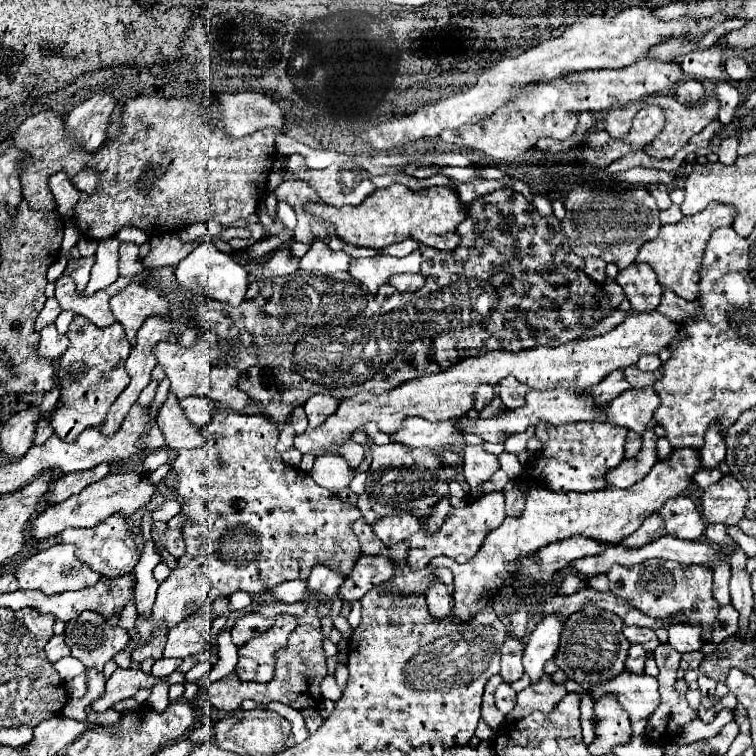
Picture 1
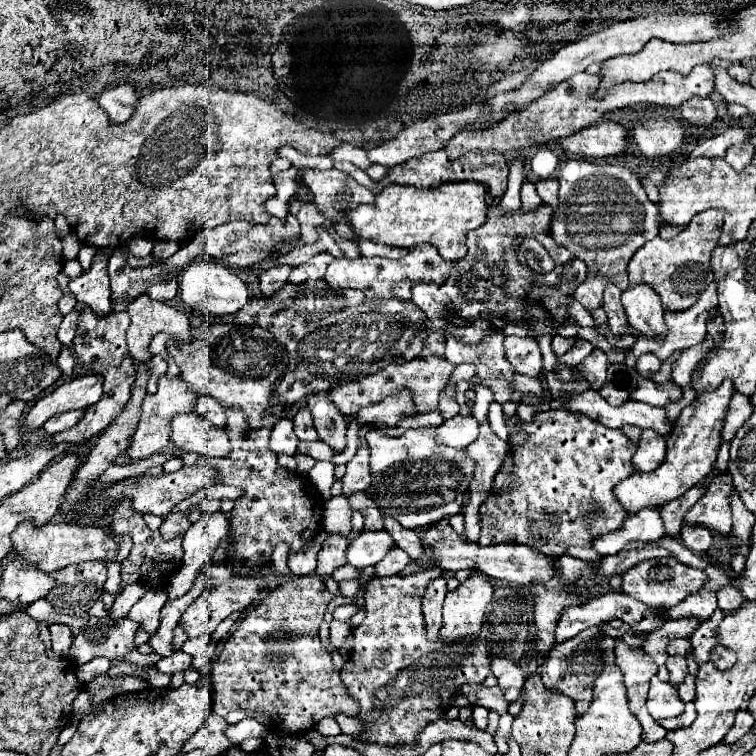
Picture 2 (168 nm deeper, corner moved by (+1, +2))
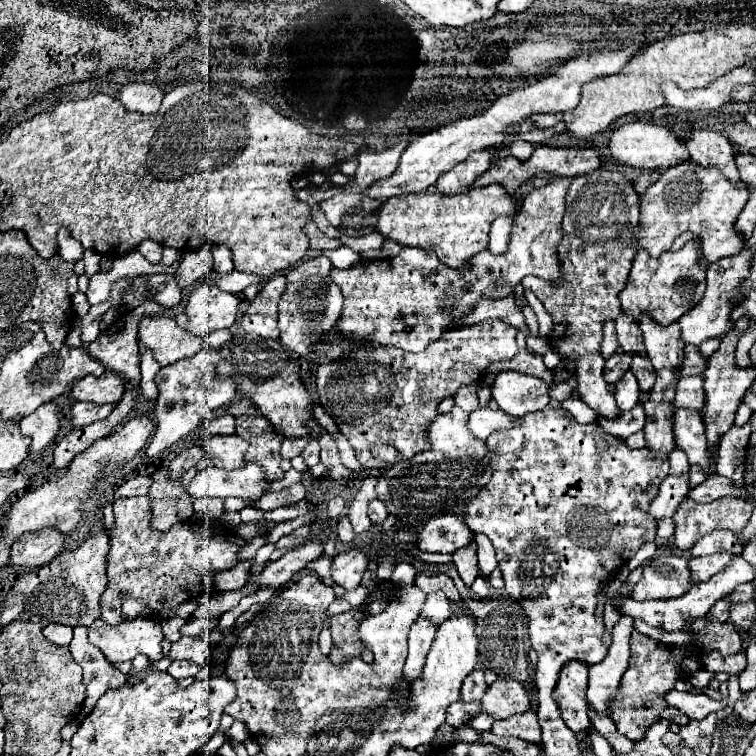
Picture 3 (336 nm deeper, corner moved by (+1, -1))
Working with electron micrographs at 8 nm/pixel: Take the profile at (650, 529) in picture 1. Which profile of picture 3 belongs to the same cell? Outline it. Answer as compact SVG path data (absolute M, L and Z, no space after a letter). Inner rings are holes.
M709 475L701 485L693 487L689 491L689 499L693 499L695 503L709 503L717 497L725 497L725 495L731 495L733 485L729 483L729 479L725 477L719 477L719 475Z

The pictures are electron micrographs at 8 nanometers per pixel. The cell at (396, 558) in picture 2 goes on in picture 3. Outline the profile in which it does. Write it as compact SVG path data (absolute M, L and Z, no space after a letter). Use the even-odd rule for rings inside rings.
M445 513L425 521L417 539L417 549L427 553L455 553L469 545L471 539L473 531L469 531L463 519L457 513Z

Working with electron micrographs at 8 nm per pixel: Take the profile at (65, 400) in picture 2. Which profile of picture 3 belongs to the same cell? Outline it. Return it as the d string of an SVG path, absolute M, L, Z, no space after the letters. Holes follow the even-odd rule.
M105 371L101 377L85 377L71 387L71 401L93 401L93 403L117 403L125 391L125 381L113 373Z

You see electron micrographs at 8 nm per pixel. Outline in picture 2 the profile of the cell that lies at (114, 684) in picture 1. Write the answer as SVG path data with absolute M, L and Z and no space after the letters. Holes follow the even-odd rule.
M199 636L185 642L183 650L193 656L193 668L201 668L215 652L215 640L213 636Z

